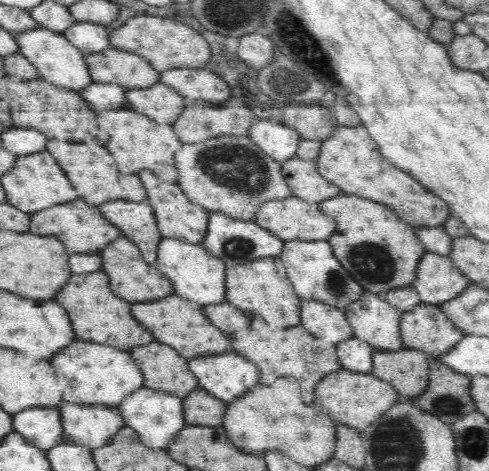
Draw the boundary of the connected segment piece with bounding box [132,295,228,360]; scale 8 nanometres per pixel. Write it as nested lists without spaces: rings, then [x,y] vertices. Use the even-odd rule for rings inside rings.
[[[180,295],[132,306],[132,314],[136,314],[136,318],[140,318],[140,322],[144,322],[144,326],[148,326],[148,330],[152,330],[152,336],[158,342],[168,342],[168,346],[180,350],[179,354],[188,360],[204,355],[226,353],[226,346],[228,346],[226,336],[220,334],[220,330],[214,324],[210,324],[210,320],[206,318],[204,312],[204,305]]]

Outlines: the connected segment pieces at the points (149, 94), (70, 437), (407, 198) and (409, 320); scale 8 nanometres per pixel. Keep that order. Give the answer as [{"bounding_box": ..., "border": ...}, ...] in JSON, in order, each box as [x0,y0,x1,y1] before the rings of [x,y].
[{"bounding_box":[126,82,189,125],"border":[[[158,82],[142,89],[126,89],[130,108],[152,120],[171,125],[183,113],[189,101],[170,86]]]},{"bounding_box":[62,405,126,449],"border":[[[94,405],[90,414],[62,414],[65,440],[97,449],[106,446],[126,424],[118,406]]]},{"bounding_box":[315,125,451,228],"border":[[[339,125],[332,131],[332,134],[321,141],[321,149],[315,165],[319,173],[328,182],[335,183],[342,188],[344,194],[358,194],[364,198],[370,198],[374,202],[386,204],[400,214],[410,226],[418,228],[440,227],[451,215],[448,203],[436,196],[425,186],[418,184],[412,176],[392,166],[384,156],[380,154],[376,141],[368,136],[368,130],[364,125],[348,127]]]},{"bounding_box":[400,302,465,359],"border":[[[422,302],[403,313],[400,330],[405,348],[421,350],[430,359],[440,358],[465,335],[452,324],[440,305]]]}]

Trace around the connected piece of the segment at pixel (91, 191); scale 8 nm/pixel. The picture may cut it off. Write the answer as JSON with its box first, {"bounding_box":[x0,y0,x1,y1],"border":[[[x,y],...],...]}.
{"bounding_box":[46,140,146,204],"border":[[[50,140],[46,150],[52,150],[52,156],[60,166],[64,166],[64,172],[68,174],[68,180],[72,186],[76,186],[80,198],[92,204],[102,204],[108,200],[132,200],[132,202],[142,202],[146,198],[146,188],[142,186],[140,178],[134,174],[120,176],[116,170],[116,160],[114,156],[104,148],[104,146],[84,146],[80,142],[58,142]]]}

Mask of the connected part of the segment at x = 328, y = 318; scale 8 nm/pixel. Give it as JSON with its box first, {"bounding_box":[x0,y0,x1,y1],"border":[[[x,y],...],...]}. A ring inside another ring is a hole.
{"bounding_box":[300,301,354,345],"border":[[[320,301],[306,302],[300,310],[302,326],[316,337],[329,339],[333,345],[354,337],[345,312]]]}

